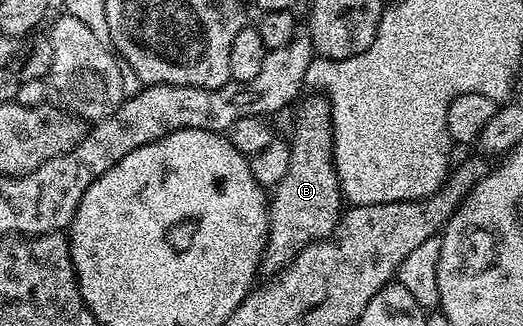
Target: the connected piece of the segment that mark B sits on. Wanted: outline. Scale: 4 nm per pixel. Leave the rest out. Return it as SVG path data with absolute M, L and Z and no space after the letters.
M320 92L308 96L310 98L302 97L296 103L287 176L272 187L269 198L269 235L265 241L265 254L261 257L261 270L269 276L281 273L303 247L330 237L343 213L341 181L333 163L333 121L329 99Z

